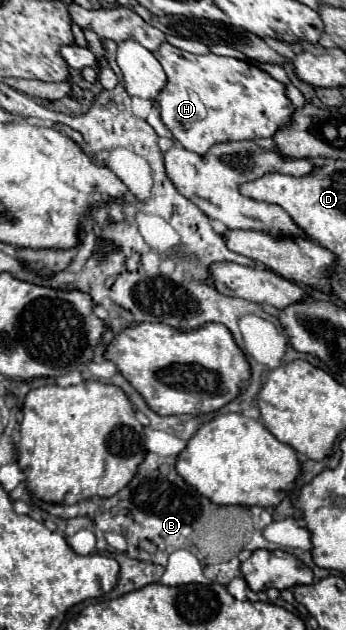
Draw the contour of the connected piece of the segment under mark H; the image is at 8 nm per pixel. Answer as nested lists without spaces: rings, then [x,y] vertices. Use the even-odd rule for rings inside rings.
[[[163,43],[155,51],[155,57],[167,73],[167,85],[155,97],[161,107],[161,121],[185,149],[195,151],[199,155],[203,155],[215,143],[223,143],[223,141],[273,137],[273,131],[277,131],[281,123],[289,123],[289,115],[293,115],[295,111],[293,103],[287,97],[285,85],[275,81],[269,73],[261,71],[259,67],[247,61],[239,61],[235,57],[219,57],[213,53],[193,55],[169,43]]]

